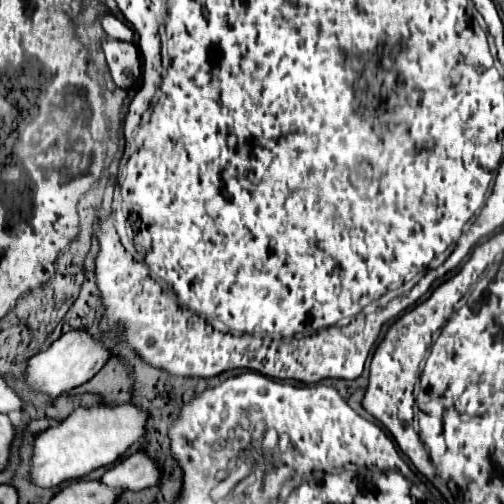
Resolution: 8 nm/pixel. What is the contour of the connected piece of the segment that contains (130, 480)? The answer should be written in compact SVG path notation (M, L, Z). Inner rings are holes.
M136 452L128 458L124 458L122 462L110 466L102 474L100 482L114 490L138 492L138 490L156 486L158 478L160 478L160 470L156 468L156 464L148 456Z

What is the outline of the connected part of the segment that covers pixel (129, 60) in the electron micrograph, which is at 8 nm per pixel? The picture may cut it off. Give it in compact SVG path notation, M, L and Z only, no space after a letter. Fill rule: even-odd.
M104 38L102 40L102 52L106 56L106 64L112 72L116 86L126 90L126 88L130 88L138 82L138 78L140 78L140 58L138 58L138 50L136 50L134 44Z

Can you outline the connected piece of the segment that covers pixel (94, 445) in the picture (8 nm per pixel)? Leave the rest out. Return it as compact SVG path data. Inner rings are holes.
M132 404L118 406L92 406L90 410L78 408L58 426L48 428L34 436L32 460L28 470L28 482L40 488L54 488L66 480L78 480L94 468L112 464L132 444L144 436L146 414Z

